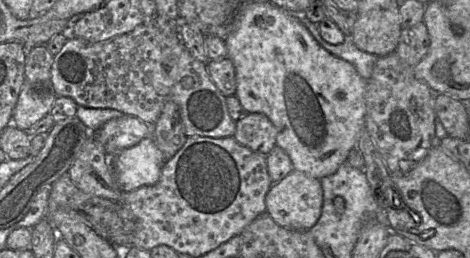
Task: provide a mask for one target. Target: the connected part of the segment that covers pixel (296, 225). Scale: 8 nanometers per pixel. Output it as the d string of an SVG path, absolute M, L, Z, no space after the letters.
M293 170L273 184L265 198L266 213L280 226L296 231L308 231L319 220L323 205L321 180Z

